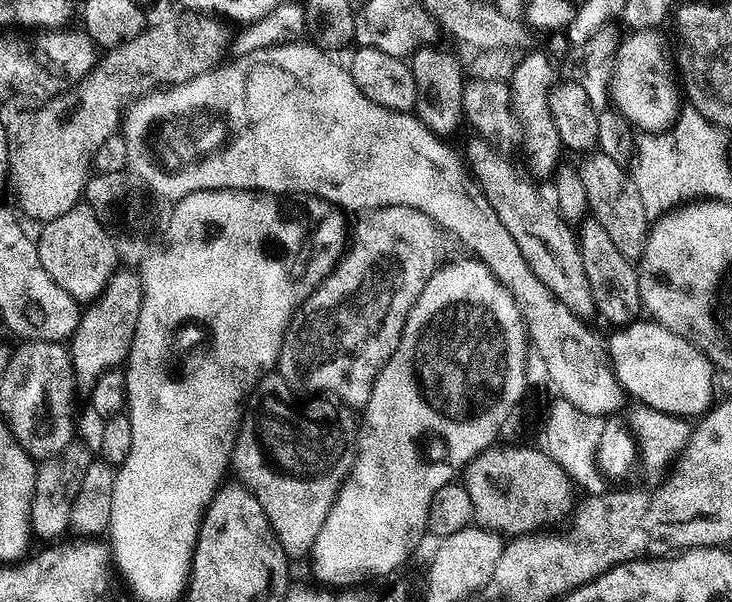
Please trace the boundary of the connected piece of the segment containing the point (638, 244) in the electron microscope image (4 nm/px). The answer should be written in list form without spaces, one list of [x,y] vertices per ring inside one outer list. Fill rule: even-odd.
[[[600,151],[585,155],[578,164],[583,189],[586,192],[587,211],[591,219],[597,220],[610,234],[610,242],[620,253],[629,258],[638,258],[644,253],[644,241],[647,239],[649,223],[646,222],[646,209],[638,190],[634,186],[631,175],[618,163]]]

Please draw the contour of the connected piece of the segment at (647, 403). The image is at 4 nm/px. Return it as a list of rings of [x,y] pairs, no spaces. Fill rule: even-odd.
[[[648,318],[637,319],[613,332],[616,333],[608,340],[606,356],[616,381],[631,399],[633,396],[643,407],[685,418],[699,417],[713,407],[714,365],[695,344]]]

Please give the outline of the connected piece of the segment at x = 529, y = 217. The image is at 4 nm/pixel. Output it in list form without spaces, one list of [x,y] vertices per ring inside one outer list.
[[[483,138],[473,141],[468,148],[468,156],[466,152],[467,167],[475,183],[477,180],[484,191],[484,203],[491,206],[494,214],[498,214],[498,222],[506,226],[510,238],[518,242],[518,250],[522,258],[526,258],[530,270],[546,284],[546,290],[550,290],[550,294],[554,294],[554,298],[558,298],[558,302],[566,306],[566,310],[581,318],[595,317],[596,307],[590,294],[590,282],[586,282],[580,246],[569,225],[560,217],[555,207],[547,208],[540,201],[539,194],[516,177],[515,170],[492,149],[493,145],[489,141]]]

